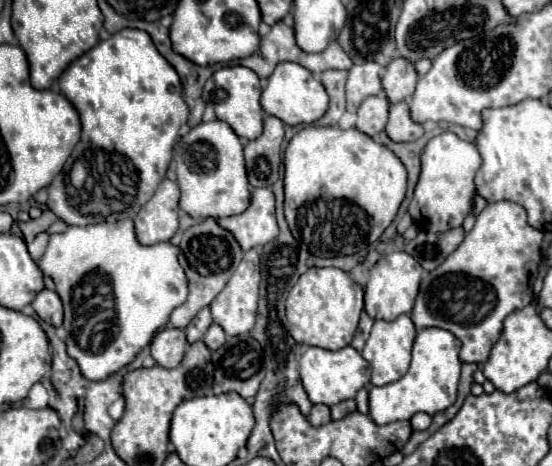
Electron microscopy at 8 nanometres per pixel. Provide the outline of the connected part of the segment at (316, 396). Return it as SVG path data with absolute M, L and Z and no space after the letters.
M307 347L301 357L301 381L303 387L311 399L311 403L323 403L327 407L333 407L345 399L355 399L357 391L363 389L371 381L369 363L353 349L343 347L339 351L327 351L321 347Z

